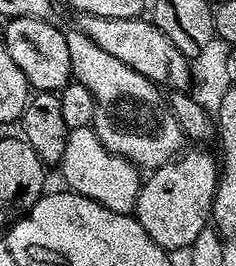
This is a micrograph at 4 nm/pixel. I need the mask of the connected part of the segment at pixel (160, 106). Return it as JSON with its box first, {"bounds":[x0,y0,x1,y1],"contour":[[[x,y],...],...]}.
{"bounds":[64,29,186,169],"contour":[[[68,29],[64,31],[64,36],[66,49],[70,49],[72,79],[94,93],[96,108],[91,128],[102,145],[106,145],[110,153],[118,153],[141,169],[158,168],[181,154],[186,136],[168,106],[165,92],[142,77],[142,73],[134,73],[130,65],[122,65],[122,61],[106,53],[106,49],[98,49],[86,33]]]}

